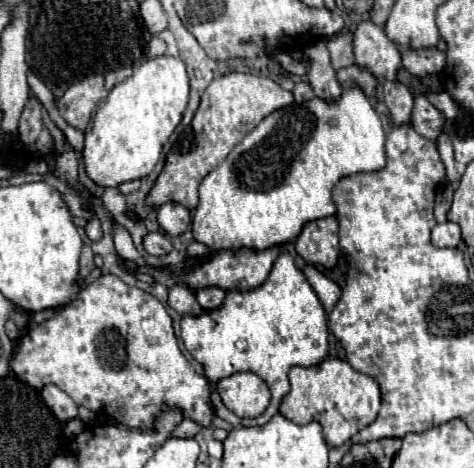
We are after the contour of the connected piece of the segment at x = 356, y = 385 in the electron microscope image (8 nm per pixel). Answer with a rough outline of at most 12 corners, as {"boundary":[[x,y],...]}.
{"boundary":[[347,361],[291,367],[279,413],[329,447],[377,419],[379,385]]}

